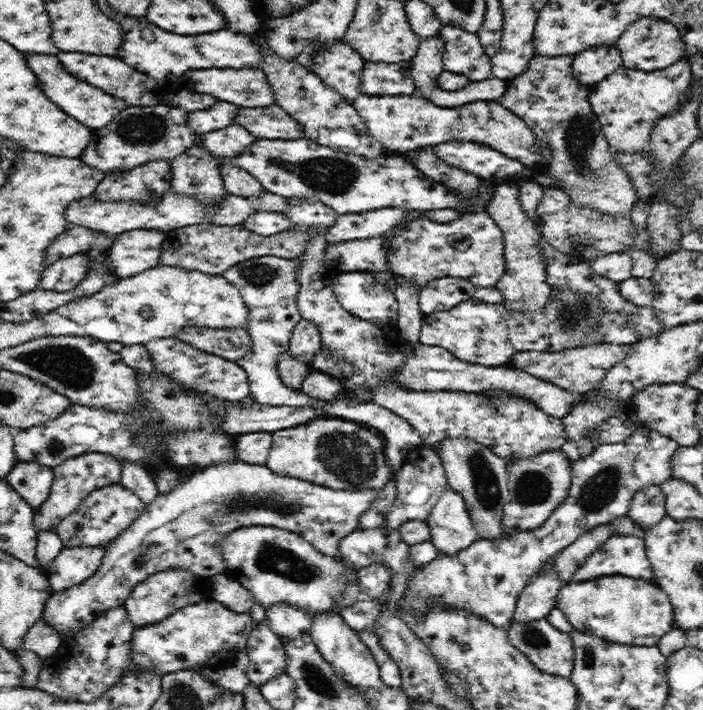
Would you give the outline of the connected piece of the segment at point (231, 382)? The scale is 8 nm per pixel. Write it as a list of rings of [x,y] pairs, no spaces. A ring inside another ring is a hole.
[[[172,337],[148,340],[140,346],[143,346],[142,350],[146,351],[147,358],[150,359],[150,363],[156,371],[168,375],[188,391],[212,397],[216,401],[236,401],[250,397],[247,372],[234,361],[199,351],[190,347],[190,344],[179,342]]]

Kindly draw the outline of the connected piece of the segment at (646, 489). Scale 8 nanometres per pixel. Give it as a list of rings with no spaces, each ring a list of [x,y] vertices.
[[[650,484],[638,488],[632,497],[627,514],[633,517],[642,530],[650,524],[658,524],[662,516],[667,514],[665,494],[661,485]]]

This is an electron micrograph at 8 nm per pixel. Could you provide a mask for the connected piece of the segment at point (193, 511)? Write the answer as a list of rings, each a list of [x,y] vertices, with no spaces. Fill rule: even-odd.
[[[226,460],[224,462],[220,461],[218,464],[208,464],[203,468],[199,468],[192,476],[188,476],[186,480],[181,480],[173,487],[170,487],[166,492],[159,492],[146,503],[145,508],[142,511],[142,514],[124,532],[121,532],[121,535],[118,536],[114,542],[104,548],[105,555],[102,559],[101,567],[98,568],[97,573],[93,577],[90,577],[85,583],[79,584],[76,587],[69,588],[68,590],[62,591],[60,593],[53,592],[46,600],[44,608],[42,608],[42,619],[41,622],[46,623],[46,626],[50,627],[51,630],[56,631],[60,635],[61,640],[72,640],[77,638],[78,635],[84,634],[94,622],[104,616],[106,613],[117,609],[118,607],[123,607],[126,599],[129,598],[130,593],[134,590],[134,587],[144,580],[148,579],[150,575],[156,575],[162,571],[188,571],[190,574],[200,577],[203,580],[209,580],[220,573],[225,573],[227,570],[226,559],[224,558],[224,542],[228,540],[231,533],[234,533],[236,530],[241,529],[242,527],[258,527],[261,525],[264,526],[277,526],[278,528],[284,528],[286,530],[295,532],[302,536],[302,538],[308,539],[316,548],[321,549],[322,552],[329,554],[330,556],[335,556],[340,559],[338,555],[338,542],[346,534],[350,534],[353,530],[359,528],[361,524],[361,516],[365,514],[366,511],[369,511],[370,508],[374,506],[374,503],[378,503],[381,500],[382,489],[366,488],[366,489],[332,489],[321,486],[320,484],[315,484],[306,480],[298,479],[294,476],[288,476],[286,474],[280,474],[274,472],[266,463],[264,464],[252,464],[244,460]]]

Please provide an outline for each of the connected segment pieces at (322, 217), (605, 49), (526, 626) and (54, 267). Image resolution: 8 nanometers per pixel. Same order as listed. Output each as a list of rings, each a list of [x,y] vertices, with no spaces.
[[[294,199],[290,212],[286,212],[290,221],[296,224],[296,229],[306,228],[311,225],[320,227],[332,227],[335,224],[336,215],[324,204],[304,199]]]
[[[598,44],[575,54],[573,71],[578,80],[592,85],[604,80],[621,65],[621,56],[615,44]]]
[[[514,618],[504,627],[504,631],[506,631],[506,638],[510,641],[510,646],[522,653],[539,671],[546,675],[570,677],[575,653],[570,635],[560,632],[545,618],[538,620],[516,620]]]
[[[76,253],[57,259],[43,271],[37,288],[65,293],[74,290],[87,276],[87,260]]]

